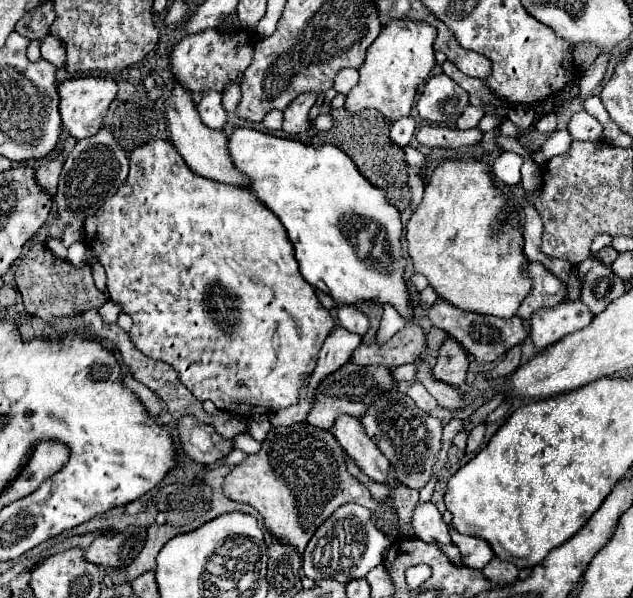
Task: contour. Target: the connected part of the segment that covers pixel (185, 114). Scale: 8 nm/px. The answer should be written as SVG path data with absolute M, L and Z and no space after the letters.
M180 83L174 85L172 95L166 101L166 115L168 115L168 123L170 123L172 143L178 149L178 153L184 157L184 161L188 163L188 167L194 169L194 173L198 173L202 177L208 177L208 179L214 179L214 181L222 181L222 183L246 185L246 179L242 179L242 175L238 175L238 171L234 171L234 165L230 163L230 151L226 147L226 143L228 143L226 133L224 131L210 129L210 127L206 127L198 119L196 103L182 89Z

